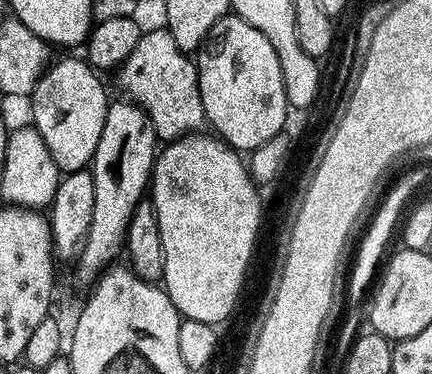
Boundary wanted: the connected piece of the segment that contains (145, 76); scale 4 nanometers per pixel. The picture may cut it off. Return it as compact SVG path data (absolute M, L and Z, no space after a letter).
M166 27L143 32L130 55L117 70L118 83L151 119L157 138L167 143L177 137L201 132L207 126L197 83L195 60L181 51Z

